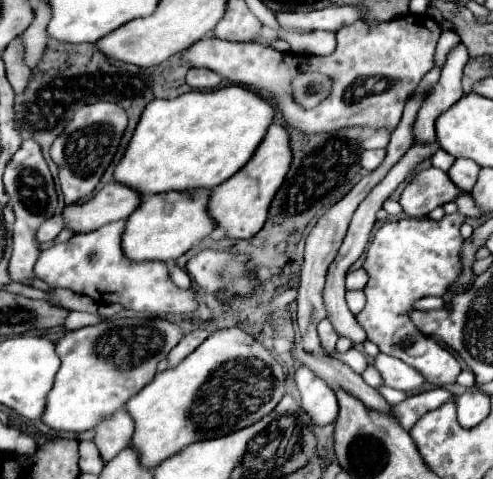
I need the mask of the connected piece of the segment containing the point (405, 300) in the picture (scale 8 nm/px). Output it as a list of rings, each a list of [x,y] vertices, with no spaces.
[[[455,212],[455,214],[445,214],[439,222],[427,220],[427,218],[421,218],[421,220],[419,218],[401,218],[401,220],[395,220],[393,224],[387,222],[377,230],[375,238],[371,240],[369,256],[363,262],[363,270],[369,276],[369,282],[365,286],[367,304],[357,314],[357,320],[365,328],[367,340],[375,342],[383,354],[399,358],[405,364],[409,364],[411,368],[415,368],[417,372],[421,372],[423,378],[433,386],[453,384],[461,372],[461,366],[455,360],[455,356],[451,352],[447,352],[445,348],[441,348],[433,338],[417,332],[417,328],[413,326],[409,316],[405,316],[405,312],[409,312],[413,308],[413,302],[419,298],[445,294],[445,290],[451,286],[451,282],[457,280],[457,276],[461,274],[459,250],[463,246],[463,238],[459,234],[459,228],[465,220],[467,220],[467,216],[463,216],[461,212]]]

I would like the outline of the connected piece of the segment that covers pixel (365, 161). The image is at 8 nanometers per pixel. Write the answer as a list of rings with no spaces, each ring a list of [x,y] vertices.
[[[365,150],[363,154],[361,154],[361,166],[365,168],[365,170],[375,170],[383,160],[385,160],[385,150]]]

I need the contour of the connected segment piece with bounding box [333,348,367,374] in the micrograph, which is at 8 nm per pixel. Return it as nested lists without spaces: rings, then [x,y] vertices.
[[[351,348],[351,350],[347,350],[347,352],[343,352],[343,354],[339,354],[339,352],[333,352],[333,356],[339,360],[339,362],[343,362],[343,364],[347,364],[351,370],[355,370],[357,374],[361,374],[363,370],[365,370],[365,366],[367,366],[367,360],[365,360],[365,356],[357,350],[357,348]]]

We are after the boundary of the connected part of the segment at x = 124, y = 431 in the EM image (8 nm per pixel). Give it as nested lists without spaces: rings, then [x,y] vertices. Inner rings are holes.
[[[119,410],[113,418],[101,422],[101,426],[95,428],[93,442],[101,450],[101,456],[109,462],[131,444],[133,430],[135,430],[135,426],[133,426],[133,418],[129,416],[129,412]]]

